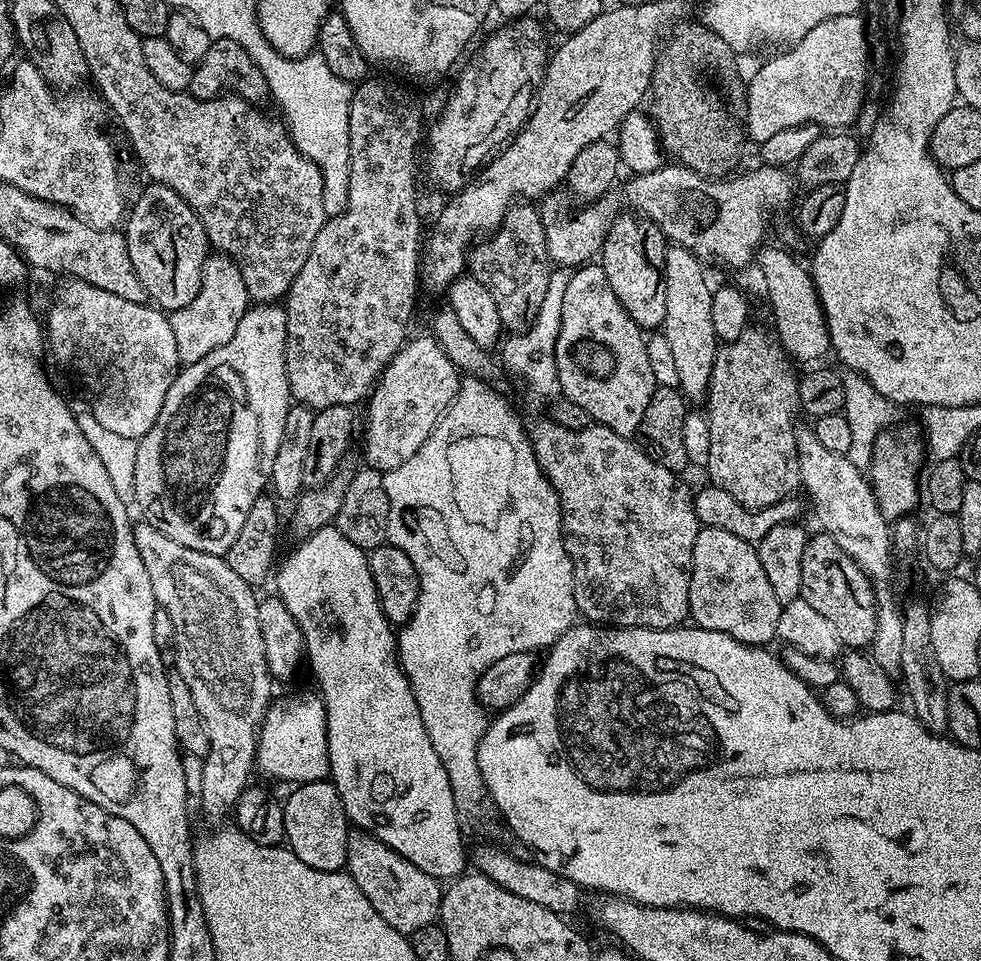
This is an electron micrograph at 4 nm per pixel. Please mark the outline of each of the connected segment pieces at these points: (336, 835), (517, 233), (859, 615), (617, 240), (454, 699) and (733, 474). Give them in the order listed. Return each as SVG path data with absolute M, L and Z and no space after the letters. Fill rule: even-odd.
M331 779L315 780L291 789L284 806L284 838L287 847L292 849L306 866L314 866L314 870L338 872L347 865L346 850L350 821L342 806L342 798L332 784Z
M532 202L513 204L499 228L481 239L468 253L467 271L490 290L498 306L498 318L502 318L508 330L523 330L531 320L538 318L538 310L542 310L554 271L548 253L544 218L536 206Z
M827 534L809 535L806 550L802 550L802 590L800 599L810 602L818 614L830 618L838 629L841 645L848 650L864 650L869 647L876 629L876 609L872 583Z
M617 215L612 222L602 249L602 267L606 278L610 278L610 290L614 290L618 302L622 302L632 321L641 330L660 330L663 329L666 318L666 239L658 227L649 226L647 223L640 224L641 217L631 215Z
M468 378L461 383L460 393L456 401L448 407L448 411L440 417L434 426L430 438L418 446L418 454L406 458L402 466L384 473L386 498L390 498L390 522L388 523L387 543L394 545L410 562L414 562L414 570L418 570L420 593L414 614L398 632L398 659L404 670L405 678L414 690L414 698L418 702L418 710L422 714L422 722L426 726L426 734L434 746L434 754L442 758L442 766L446 766L446 774L450 778L450 790L454 790L454 806L461 821L476 824L479 820L497 819L498 813L488 795L488 787L478 766L478 746L482 742L484 732L490 723L489 713L480 705L476 695L476 683L481 674L498 658L506 658L506 654L515 652L535 653L536 648L547 649L556 643L558 637L566 634L577 623L578 613L574 602L574 582L572 581L572 563L566 554L564 545L564 527L560 521L560 499L550 486L546 474L538 466L538 458L532 449L532 442L526 428L520 425L516 412L500 397L501 393L488 383L475 378Z
M749 326L737 339L721 343L717 347L706 397L706 417L710 432L710 454L706 472L712 479L709 481L742 502L742 506L753 510L774 506L789 499L795 493L792 491L800 488L796 441L798 424L795 422L800 407L798 372L792 369L793 361L777 337L769 329L768 332L764 328Z

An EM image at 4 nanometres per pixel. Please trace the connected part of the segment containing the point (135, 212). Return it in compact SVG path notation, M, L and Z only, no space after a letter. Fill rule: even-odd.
M155 182L145 185L140 197L133 204L131 201L122 228L126 250L130 250L134 274L142 278L142 286L146 286L151 303L174 313L182 306L190 306L190 302L198 298L204 264L210 255L208 235L198 214L194 214L188 203L174 190L170 190L170 186Z

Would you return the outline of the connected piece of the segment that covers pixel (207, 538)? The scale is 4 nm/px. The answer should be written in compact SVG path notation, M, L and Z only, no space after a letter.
M279 303L256 304L249 307L242 322L238 322L238 330L234 330L234 338L230 338L226 346L218 346L218 350L210 350L206 358L198 358L198 362L184 364L181 367L170 386L170 391L166 394L166 402L162 402L162 414L158 414L158 422L154 422L154 426L150 426L150 430L137 443L138 459L137 465L134 466L134 486L136 504L144 511L143 519L151 522L158 530L162 530L162 534L174 538L174 542L182 542L182 546L190 546L190 550L215 556L224 556L228 553L234 538L238 538L238 530L242 530L242 522L246 522L246 514L250 514L250 506L254 506L254 498L265 495L269 487L274 470L274 458L278 455L278 442L282 442L282 430L286 430L286 414L289 407L290 393L286 374L286 314Z

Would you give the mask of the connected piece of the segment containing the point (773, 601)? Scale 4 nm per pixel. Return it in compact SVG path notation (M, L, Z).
M701 527L698 538L694 542L694 558L690 574L688 614L691 623L697 628L726 634L743 644L768 646L771 645L771 640L777 639L776 631L781 607L782 605L774 594L774 589L766 578L766 570L762 570L762 562L756 553L756 545L747 544L745 540L726 530Z

